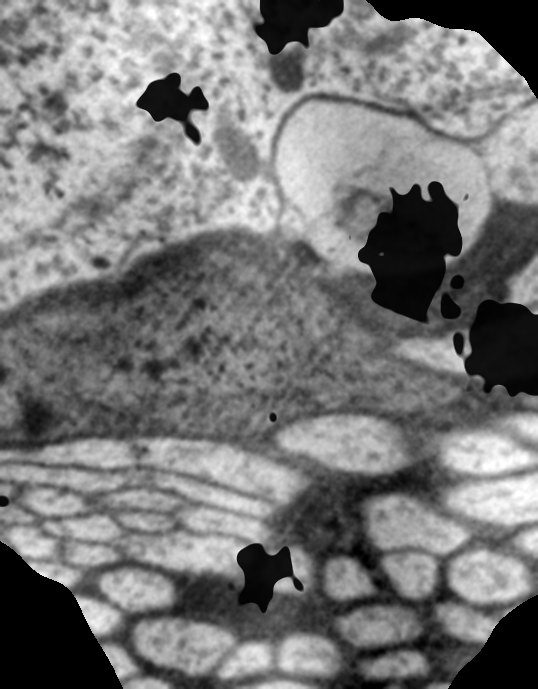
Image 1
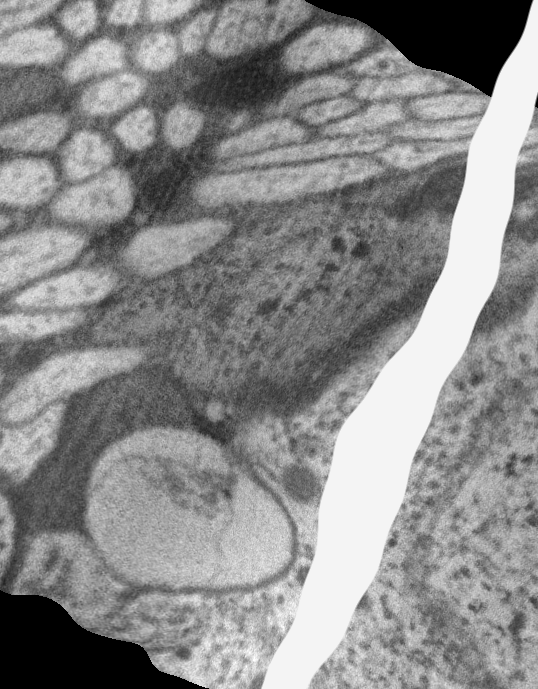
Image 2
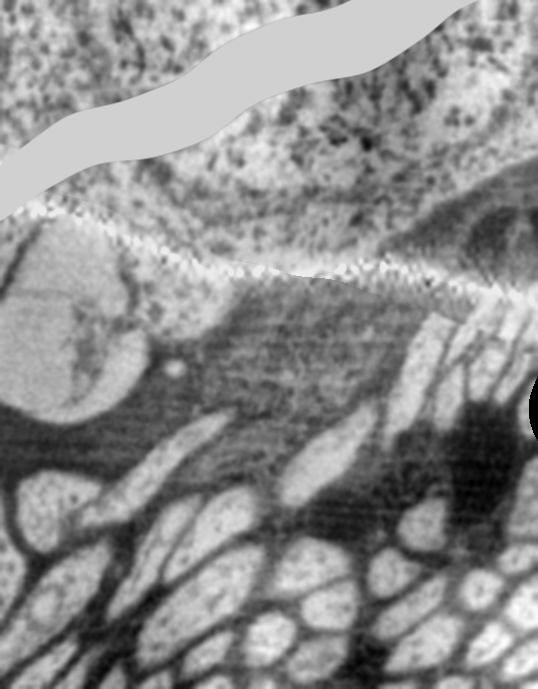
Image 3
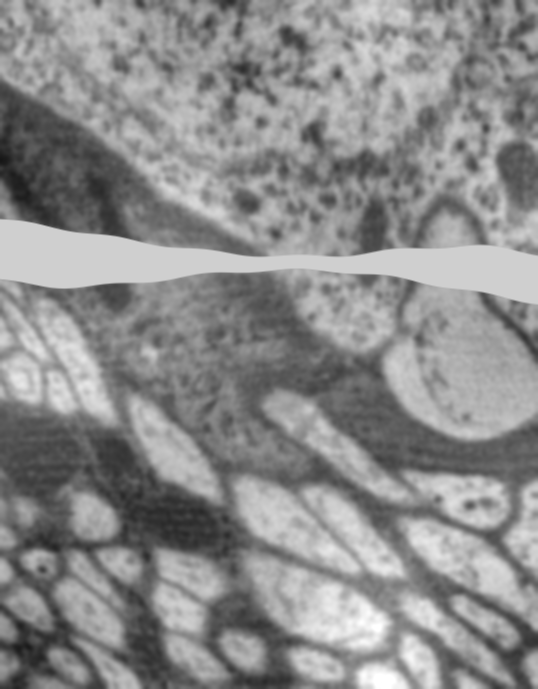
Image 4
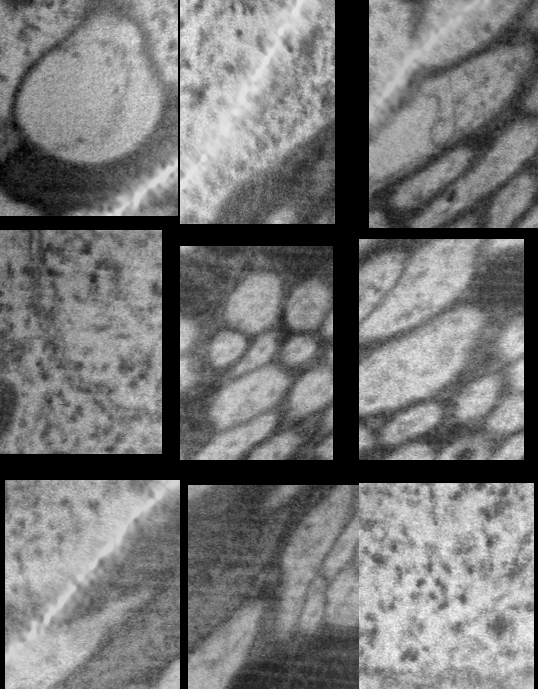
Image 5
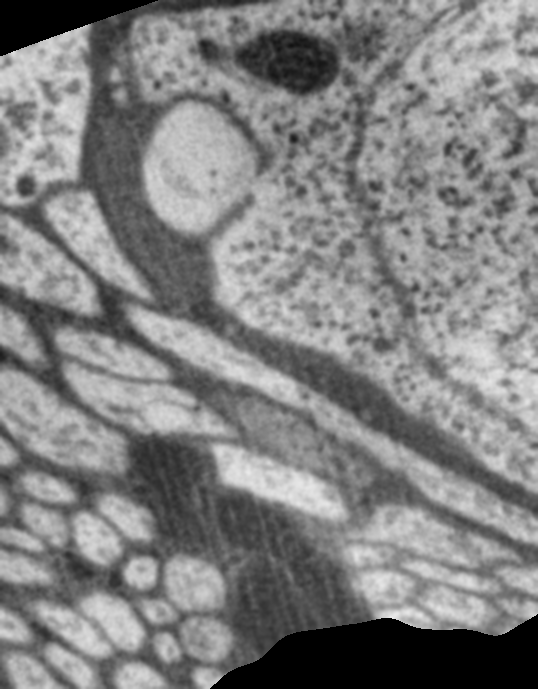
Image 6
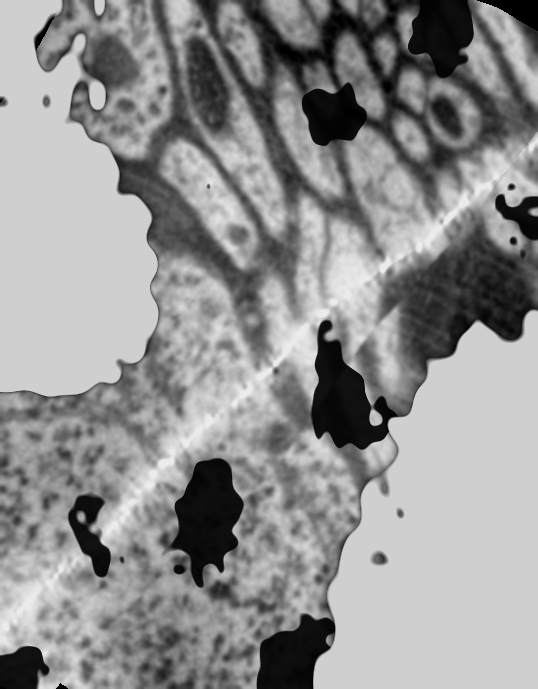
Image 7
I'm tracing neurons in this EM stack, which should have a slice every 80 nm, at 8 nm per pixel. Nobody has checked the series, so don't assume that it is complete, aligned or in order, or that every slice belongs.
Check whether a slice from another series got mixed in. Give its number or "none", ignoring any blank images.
none

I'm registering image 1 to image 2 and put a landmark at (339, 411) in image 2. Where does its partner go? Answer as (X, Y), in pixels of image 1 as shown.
(187, 226)

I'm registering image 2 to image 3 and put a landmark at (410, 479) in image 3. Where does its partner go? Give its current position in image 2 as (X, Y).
(217, 150)

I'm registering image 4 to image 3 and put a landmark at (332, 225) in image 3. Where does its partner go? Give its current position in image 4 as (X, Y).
(256, 186)

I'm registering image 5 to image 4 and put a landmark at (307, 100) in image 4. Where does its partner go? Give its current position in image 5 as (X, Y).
(418, 613)

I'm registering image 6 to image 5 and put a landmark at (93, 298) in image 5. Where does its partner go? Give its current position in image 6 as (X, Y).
(444, 93)

